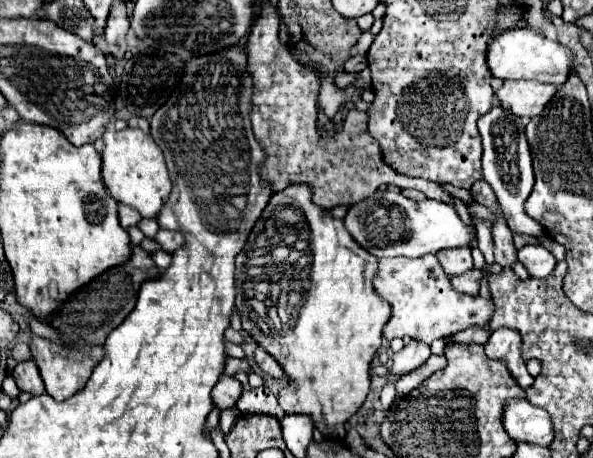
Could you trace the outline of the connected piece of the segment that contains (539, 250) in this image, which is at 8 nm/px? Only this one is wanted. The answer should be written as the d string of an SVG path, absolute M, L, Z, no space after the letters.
M525 246L517 254L519 254L519 262L527 268L527 272L533 278L547 278L555 270L557 260L543 246Z

